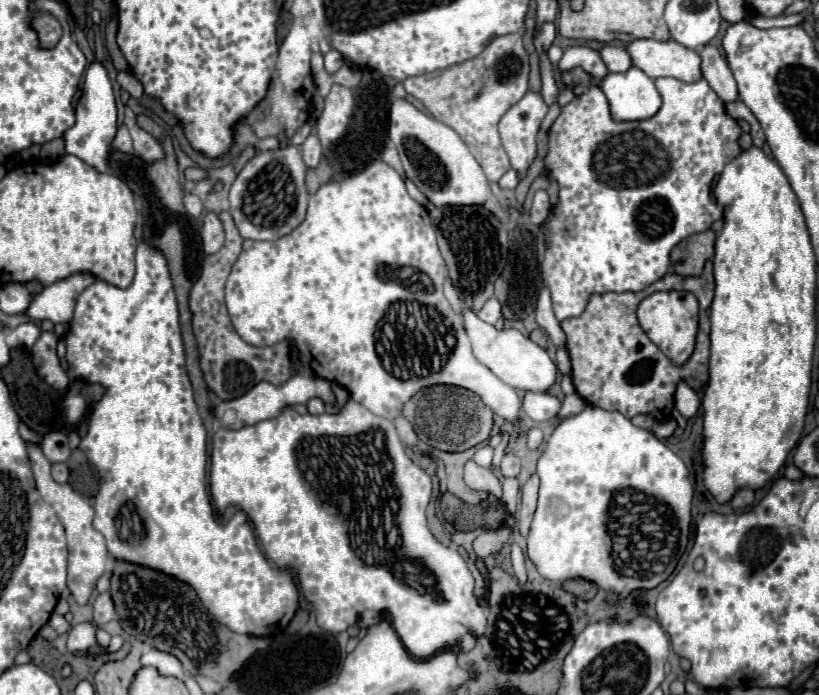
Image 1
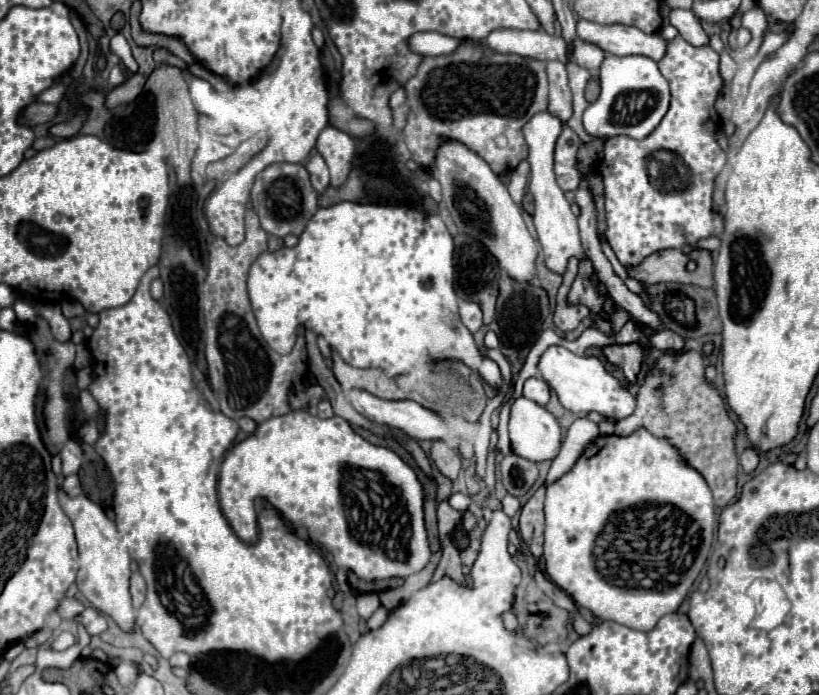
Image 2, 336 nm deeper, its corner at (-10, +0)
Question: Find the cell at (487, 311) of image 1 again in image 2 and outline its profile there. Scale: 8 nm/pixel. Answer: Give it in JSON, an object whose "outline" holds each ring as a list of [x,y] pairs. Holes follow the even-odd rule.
{"outline":[[[460,301],[460,317],[462,323],[476,333],[482,327],[482,309],[476,303],[468,303],[468,301]]]}

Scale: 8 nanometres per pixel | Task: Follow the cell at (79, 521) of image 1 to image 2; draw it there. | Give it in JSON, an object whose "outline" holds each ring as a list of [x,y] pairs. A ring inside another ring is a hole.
{"outline":[[[64,489],[58,491],[60,505],[64,513],[70,517],[76,541],[78,541],[78,553],[80,553],[80,571],[76,577],[76,585],[80,593],[96,607],[98,611],[110,615],[122,629],[132,629],[136,611],[130,605],[130,593],[128,593],[128,579],[130,579],[130,555],[124,549],[124,545],[118,539],[116,525],[106,517],[100,505],[92,503],[86,495],[70,497],[64,493]]]}

